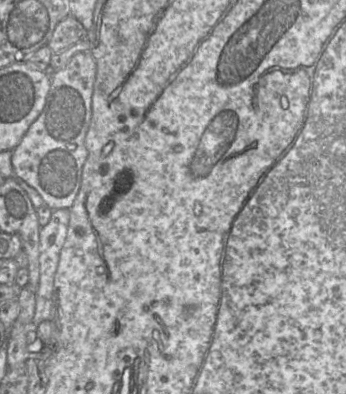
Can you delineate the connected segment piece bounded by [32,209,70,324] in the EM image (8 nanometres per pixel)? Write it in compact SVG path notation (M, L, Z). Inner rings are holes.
M70 210L52 211L49 222L39 231L39 283L35 292L35 313L32 323L51 320L54 281L60 254L68 233Z

